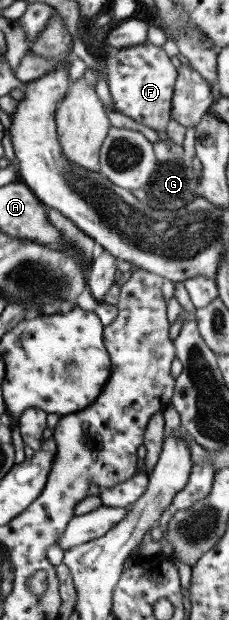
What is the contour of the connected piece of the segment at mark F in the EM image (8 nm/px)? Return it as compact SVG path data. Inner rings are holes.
M147 42L146 44L140 44L140 46L114 50L108 56L99 59L104 60L105 81L115 110L151 129L154 128L165 132L166 123L171 117L171 96L177 70L170 63L170 58L164 50Z

